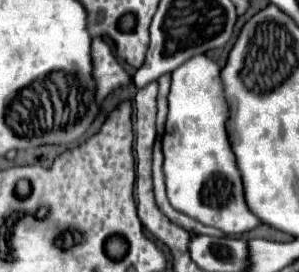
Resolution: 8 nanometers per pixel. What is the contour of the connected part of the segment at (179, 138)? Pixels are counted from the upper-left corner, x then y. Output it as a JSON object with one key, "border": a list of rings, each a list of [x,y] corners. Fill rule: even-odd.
{"border":[[[195,55],[173,71],[169,115],[163,135],[163,173],[167,197],[173,209],[195,221],[221,229],[225,235],[241,235],[259,225],[243,199],[243,185],[229,147],[225,121],[227,103],[219,79],[221,67],[207,55]]]}

